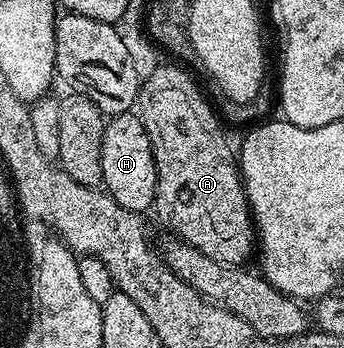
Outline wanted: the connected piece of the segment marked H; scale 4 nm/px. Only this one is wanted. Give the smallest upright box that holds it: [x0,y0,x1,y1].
[103,113,157,212]

